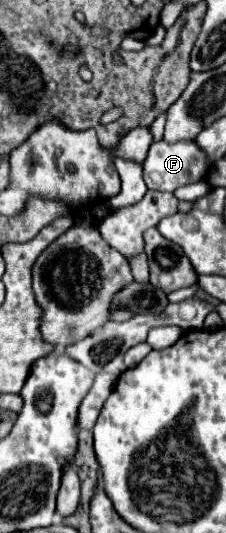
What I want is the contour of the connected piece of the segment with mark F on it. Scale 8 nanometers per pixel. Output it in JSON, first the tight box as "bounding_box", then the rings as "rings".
{"bounding_box":[144,141,210,191],"rings":[[[154,141],[150,145],[148,157],[144,159],[144,181],[148,185],[148,189],[156,189],[156,191],[176,191],[182,185],[188,183],[196,183],[208,177],[210,171],[210,163],[208,163],[208,155],[196,145],[196,141]]]}

